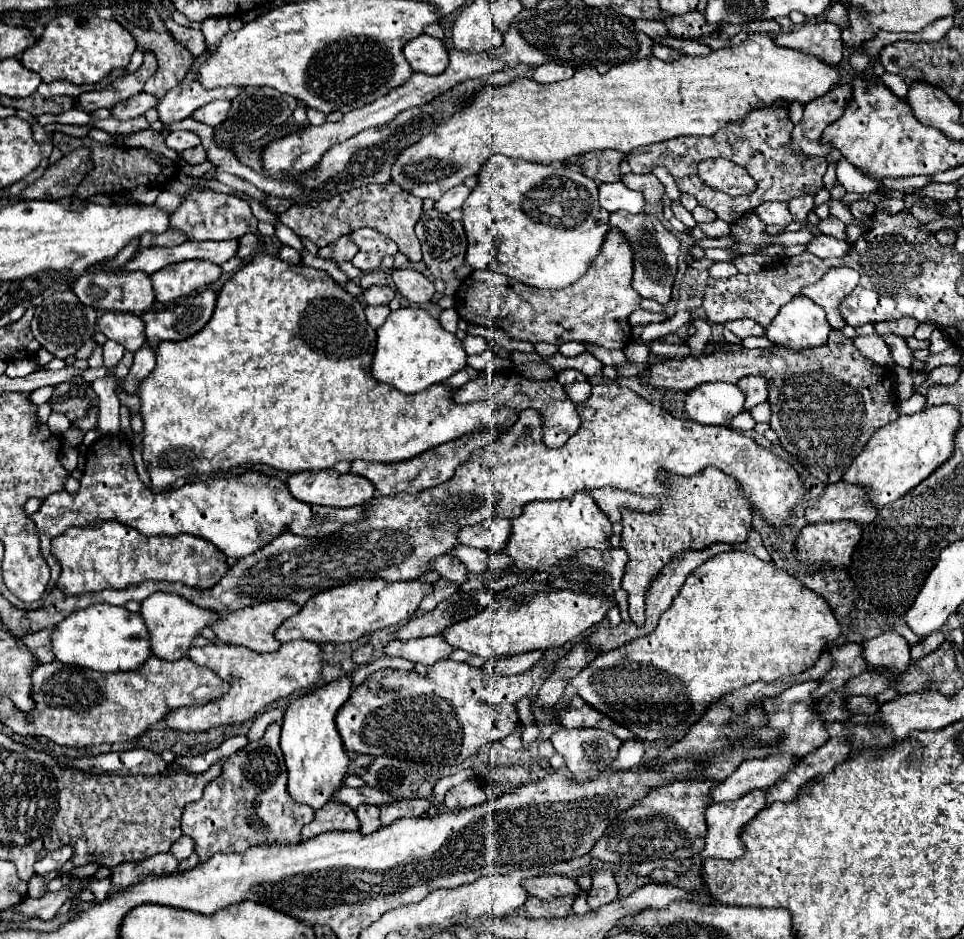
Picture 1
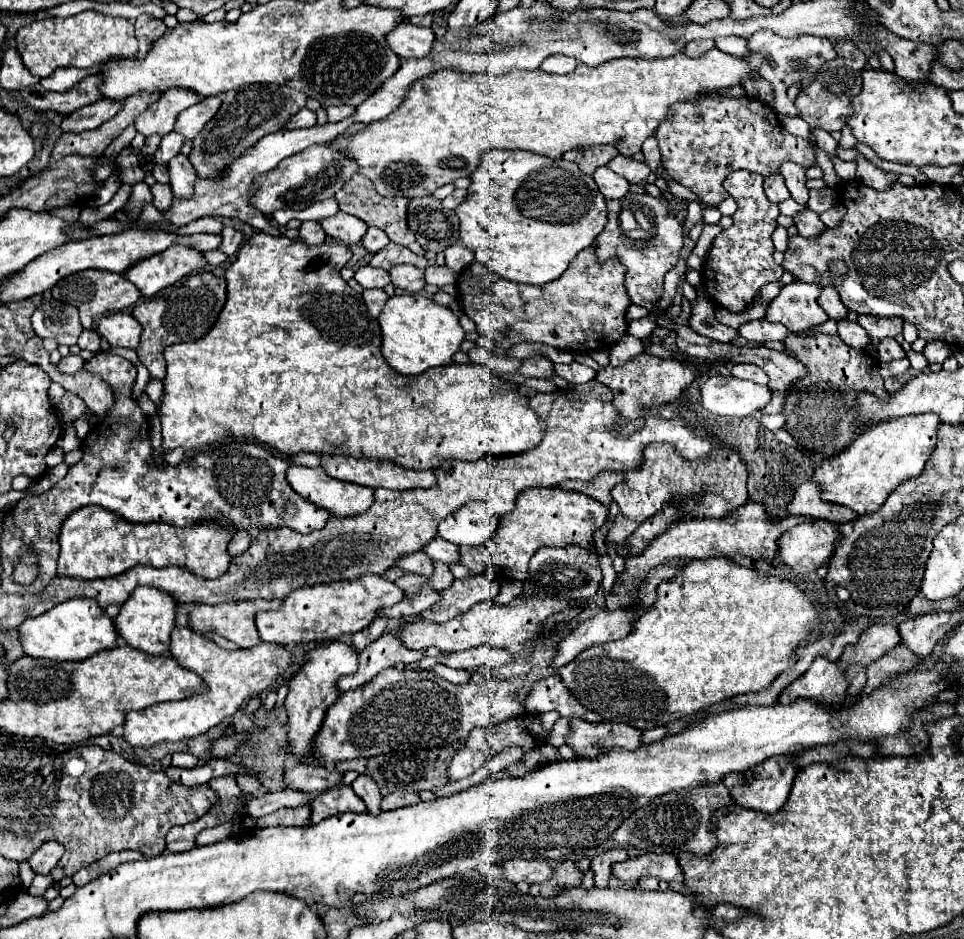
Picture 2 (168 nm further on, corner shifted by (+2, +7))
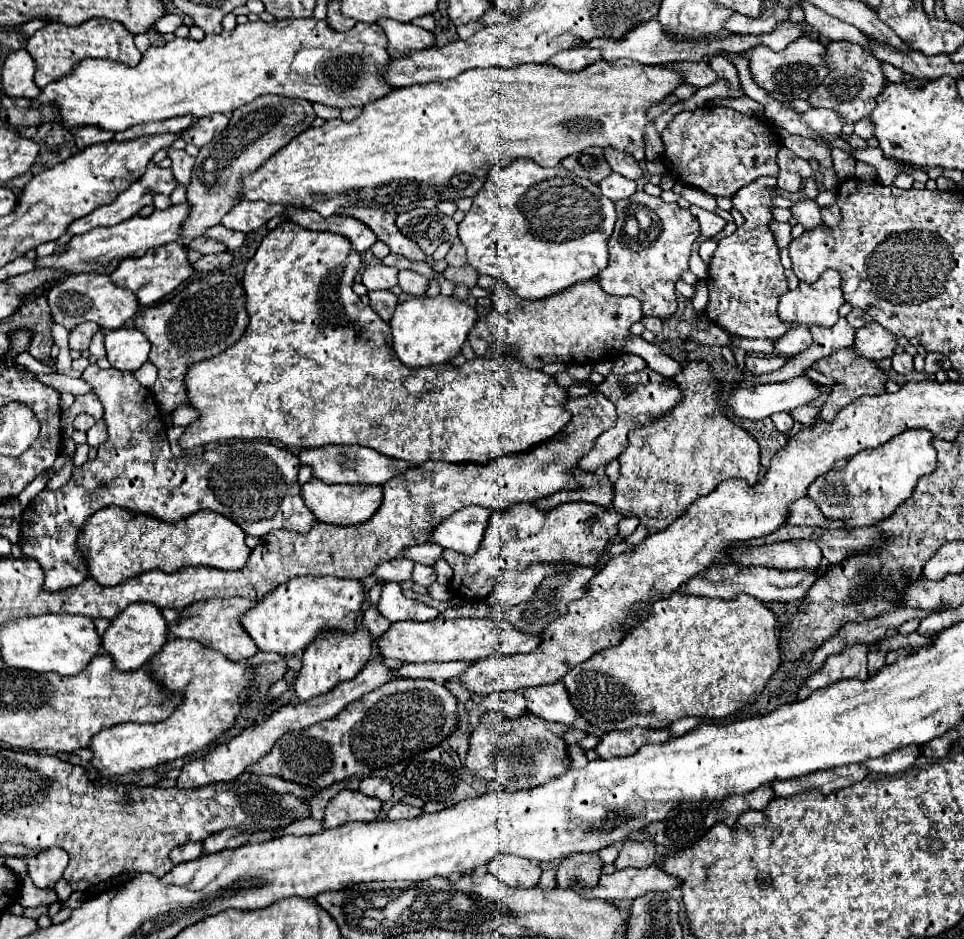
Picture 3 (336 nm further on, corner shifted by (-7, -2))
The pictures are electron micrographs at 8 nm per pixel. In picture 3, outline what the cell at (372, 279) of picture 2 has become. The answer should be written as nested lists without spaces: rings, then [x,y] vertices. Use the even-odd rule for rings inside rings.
[[[371,265],[363,273],[363,285],[369,291],[375,289],[391,289],[397,285],[397,267],[387,267],[387,265]]]

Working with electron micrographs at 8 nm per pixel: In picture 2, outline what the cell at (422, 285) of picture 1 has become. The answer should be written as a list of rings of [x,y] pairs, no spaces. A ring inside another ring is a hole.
[[[398,264],[390,270],[392,276],[392,284],[406,290],[406,292],[420,292],[424,290],[426,282],[424,282],[424,270],[412,266],[412,264]]]

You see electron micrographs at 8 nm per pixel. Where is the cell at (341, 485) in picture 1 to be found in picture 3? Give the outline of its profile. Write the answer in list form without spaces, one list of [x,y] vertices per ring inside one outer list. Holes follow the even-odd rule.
[[[311,479],[301,487],[301,497],[317,521],[331,525],[355,525],[373,517],[383,501],[383,487],[353,487],[353,485],[327,485],[319,479]]]

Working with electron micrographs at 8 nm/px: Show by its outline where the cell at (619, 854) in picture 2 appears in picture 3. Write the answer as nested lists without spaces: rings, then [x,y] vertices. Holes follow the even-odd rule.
[[[627,839],[627,841],[623,841],[623,845],[619,849],[619,857],[615,861],[615,867],[617,869],[625,869],[625,867],[645,869],[651,863],[655,863],[655,847],[647,841],[643,843],[643,841]]]

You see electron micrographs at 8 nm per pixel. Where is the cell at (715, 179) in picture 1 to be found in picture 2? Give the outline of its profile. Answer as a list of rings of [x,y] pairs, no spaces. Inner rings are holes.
[[[734,170],[724,180],[726,192],[736,200],[738,210],[732,214],[734,224],[728,230],[722,230],[708,252],[708,258],[704,260],[702,268],[702,284],[708,290],[710,298],[724,306],[730,312],[742,312],[752,306],[752,298],[756,292],[768,284],[776,282],[782,276],[782,266],[778,266],[772,260],[774,244],[772,244],[772,232],[776,230],[776,218],[780,214],[778,206],[768,202],[764,188],[764,178],[756,172],[746,170]]]

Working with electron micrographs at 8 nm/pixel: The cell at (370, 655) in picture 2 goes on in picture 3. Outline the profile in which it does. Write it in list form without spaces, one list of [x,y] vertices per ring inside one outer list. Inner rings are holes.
[[[373,657],[363,669],[361,675],[357,675],[351,681],[339,683],[337,687],[333,687],[333,691],[319,695],[317,699],[309,699],[309,703],[295,703],[295,705],[285,705],[279,711],[275,711],[273,715],[269,715],[265,721],[255,723],[251,727],[245,727],[239,735],[235,735],[233,739],[229,739],[227,743],[221,743],[217,747],[211,747],[205,755],[191,759],[189,763],[183,765],[179,777],[177,777],[177,787],[179,789],[197,789],[197,787],[205,787],[211,783],[221,783],[221,781],[235,781],[251,763],[255,763],[257,759],[261,759],[263,755],[267,755],[271,751],[271,747],[275,745],[275,741],[293,729],[303,729],[303,727],[311,727],[315,723],[333,719],[345,705],[361,699],[365,693],[373,691],[375,687],[385,685],[387,681],[391,681],[391,669],[385,667],[381,663],[381,657]]]

